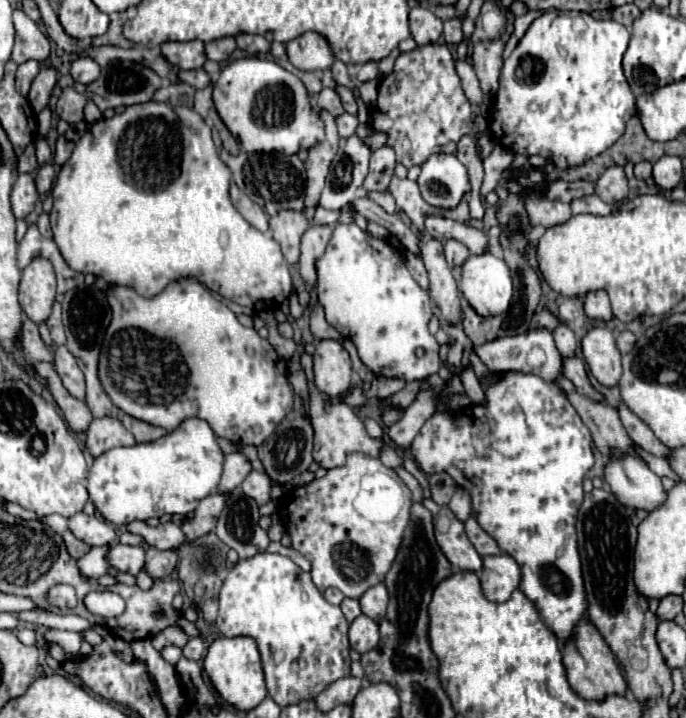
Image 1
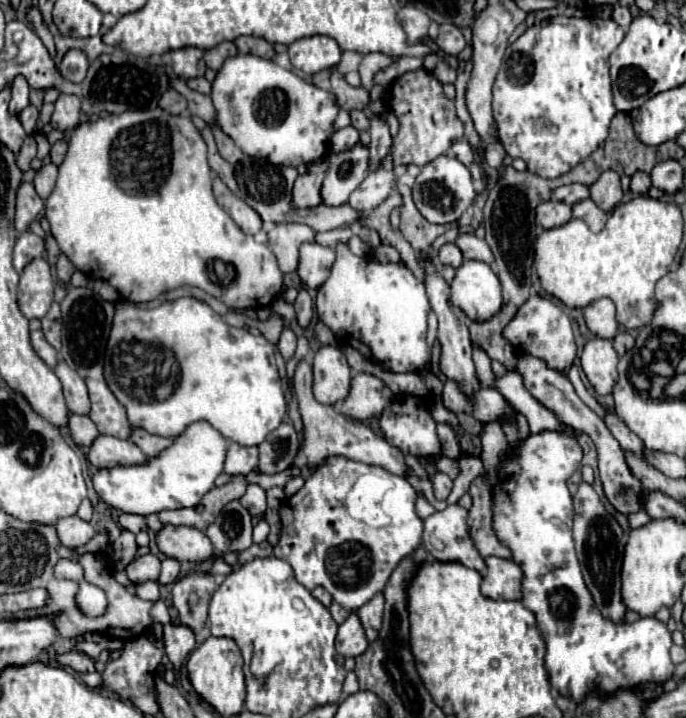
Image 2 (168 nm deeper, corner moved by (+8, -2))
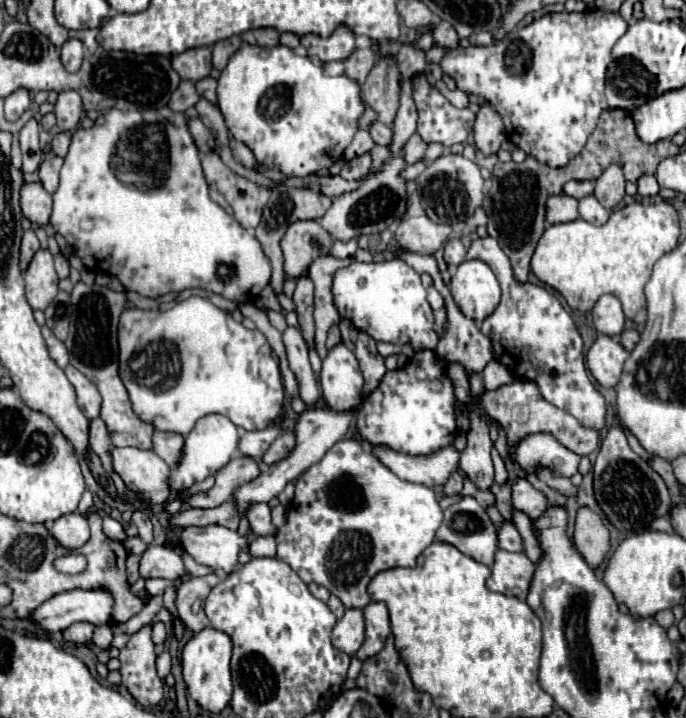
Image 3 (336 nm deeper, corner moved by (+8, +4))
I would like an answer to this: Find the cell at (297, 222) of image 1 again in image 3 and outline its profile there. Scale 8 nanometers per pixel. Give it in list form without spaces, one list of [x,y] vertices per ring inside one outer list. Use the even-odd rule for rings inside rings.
[[[298,220],[288,226],[280,246],[284,254],[284,272],[290,278],[298,278],[316,256],[330,252],[332,236],[328,236],[316,220]]]

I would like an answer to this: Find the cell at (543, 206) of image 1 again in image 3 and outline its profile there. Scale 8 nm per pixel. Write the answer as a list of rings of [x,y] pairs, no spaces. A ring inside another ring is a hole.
[[[556,194],[550,196],[546,202],[546,222],[548,224],[558,224],[558,222],[570,222],[578,218],[578,202],[570,196]]]

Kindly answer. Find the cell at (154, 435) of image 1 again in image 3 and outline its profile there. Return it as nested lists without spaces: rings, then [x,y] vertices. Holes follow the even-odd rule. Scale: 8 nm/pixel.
[[[154,432],[152,434],[152,450],[168,464],[174,466],[180,458],[180,450],[184,444],[184,436],[172,432]]]

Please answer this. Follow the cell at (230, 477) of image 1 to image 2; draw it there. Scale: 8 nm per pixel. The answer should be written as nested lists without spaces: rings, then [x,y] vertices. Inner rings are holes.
[[[230,442],[228,454],[226,454],[226,466],[224,472],[234,474],[250,474],[258,466],[258,448],[256,446],[240,446],[238,442]]]

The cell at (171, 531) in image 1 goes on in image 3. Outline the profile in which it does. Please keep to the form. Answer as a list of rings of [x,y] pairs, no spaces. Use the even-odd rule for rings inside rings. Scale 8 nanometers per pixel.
[[[248,520],[240,522],[240,532],[220,526],[186,526],[180,530],[178,542],[198,564],[230,572],[238,562],[238,552],[248,546],[248,532]]]

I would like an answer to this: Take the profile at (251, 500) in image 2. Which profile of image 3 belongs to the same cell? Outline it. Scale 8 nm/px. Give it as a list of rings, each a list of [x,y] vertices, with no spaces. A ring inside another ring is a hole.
[[[258,502],[258,504],[252,504],[248,508],[248,520],[250,520],[250,526],[252,526],[252,532],[258,534],[258,536],[274,536],[276,534],[276,528],[272,526],[270,522],[270,506],[264,504],[264,502]]]

